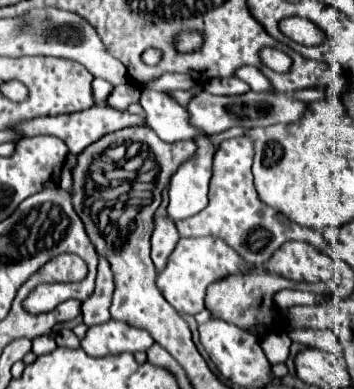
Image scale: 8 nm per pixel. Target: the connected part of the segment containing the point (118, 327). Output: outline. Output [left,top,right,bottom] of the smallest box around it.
[82,320,154,356]

